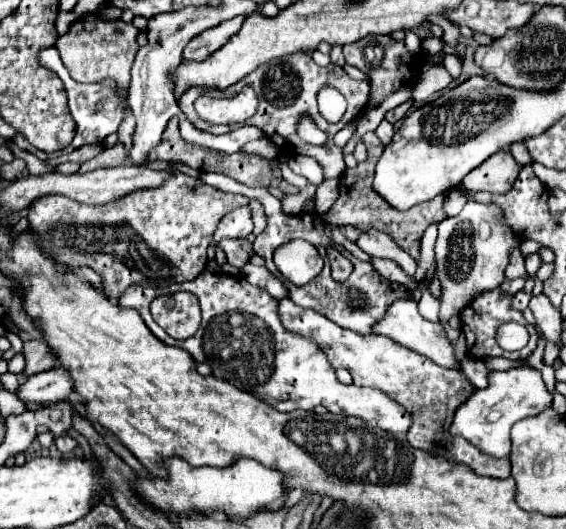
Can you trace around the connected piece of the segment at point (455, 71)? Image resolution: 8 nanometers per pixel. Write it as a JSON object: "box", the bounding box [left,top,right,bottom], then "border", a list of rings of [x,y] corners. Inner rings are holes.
{"box":[443,55,461,79],"border":[[[445,55],[445,61],[443,61],[445,69],[451,73],[453,79],[457,79],[461,75],[461,61],[457,55]]]}

